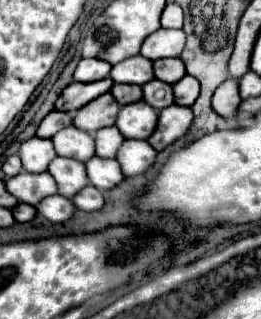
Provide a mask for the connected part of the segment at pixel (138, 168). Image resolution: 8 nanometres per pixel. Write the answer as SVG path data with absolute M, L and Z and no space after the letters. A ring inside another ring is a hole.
M137 139L123 141L123 145L117 151L117 161L121 163L121 171L125 173L125 177L143 175L155 163L155 157L157 151L153 151L153 147L149 147L147 141Z

